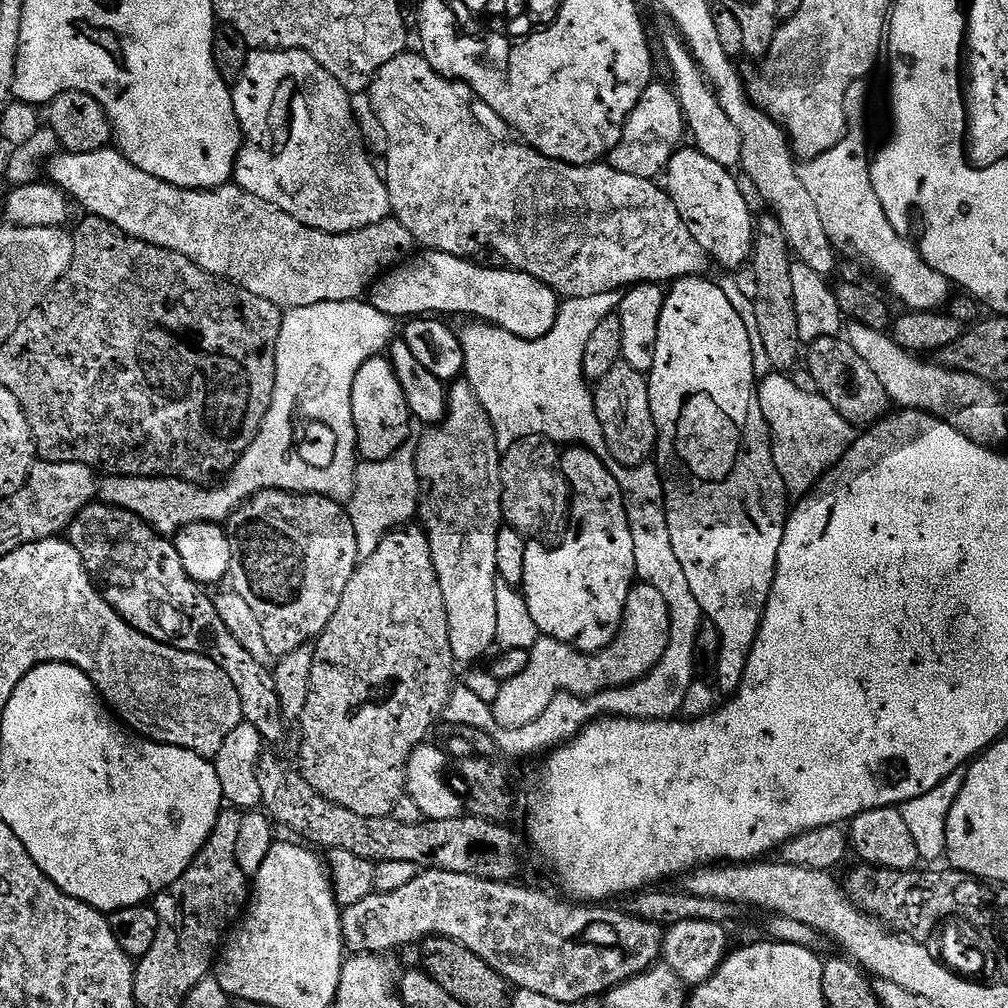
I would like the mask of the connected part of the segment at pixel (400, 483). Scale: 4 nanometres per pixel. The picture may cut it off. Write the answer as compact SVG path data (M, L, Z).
M391 459L357 467L356 488L352 491L347 510L348 517L354 522L354 534L358 538L361 557L374 554L393 528L407 525L411 521L408 519L417 515L422 500L420 475L411 467L399 468L396 463L395 459Z

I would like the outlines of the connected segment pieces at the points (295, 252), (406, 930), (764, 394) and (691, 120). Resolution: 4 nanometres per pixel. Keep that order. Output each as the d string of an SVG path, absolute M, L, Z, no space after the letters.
M112 146L90 154L61 151L51 157L50 163L51 183L67 193L79 207L81 204L89 217L110 222L118 230L142 242L182 254L182 258L190 258L190 262L197 264L203 272L239 284L241 288L250 290L250 294L258 294L258 298L266 298L282 310L361 299L383 273L405 263L414 252L410 230L395 218L357 232L323 232L298 222L298 218L290 218L290 214L280 212L278 206L270 206L270 202L262 202L262 198L254 198L254 194L235 182L211 190L179 188L162 182L146 174L146 170L138 170L138 166L131 164Z
M435 870L421 871L409 878L406 886L391 890L377 890L371 896L362 898L362 902L358 902L351 908L351 951L356 954L388 954L391 948L404 948L407 944L416 943L416 945L419 945L430 936L445 936L451 940L457 940L462 946L466 946L466 950L478 954L478 958L482 958L491 968L498 970L498 974L502 974L509 985L515 986L519 991L542 994L546 998L554 998L554 1002L562 1002L565 1006L574 1006L583 1000L603 997L620 984L624 984L636 976L643 976L649 968L661 959L665 934L665 929L661 925L639 920L636 916L628 915L627 911L624 910L615 912L612 906L581 906L579 903L565 902L563 899L560 899L561 901L551 900L544 892L535 892L532 888L519 888L518 885L519 883L516 882L474 878L470 874L454 874L453 872L437 872Z
M772 375L776 376L768 376L765 380L763 377L758 384L762 414L768 423L768 432L772 435L774 462L782 474L784 485L787 486L789 493L791 493L793 497L800 498L811 492L812 489L819 484L820 477L834 467L838 461L848 453L848 448L854 439L854 428L850 422L846 421L838 414L838 411L834 410L834 406L832 406L820 392L816 390L807 392L806 389L799 388L799 386L788 377L791 375Z
M676 34L665 38L664 56L668 59L669 66L672 67L673 81L671 80L671 83L674 85L677 98L680 99L691 143L702 154L706 154L707 158L711 158L728 169L735 169L742 158L742 138L738 134L738 126L734 126L734 122L726 118L726 110L722 110L716 91L704 77L700 64L693 58L688 45Z

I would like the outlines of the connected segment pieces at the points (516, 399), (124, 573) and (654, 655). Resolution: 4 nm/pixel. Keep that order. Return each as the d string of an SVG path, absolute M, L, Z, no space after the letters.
M619 291L606 294L590 294L590 298L565 299L556 317L556 325L537 340L518 338L495 324L468 322L458 335L464 348L466 382L471 385L480 405L492 420L496 441L501 449L517 444L527 436L545 436L558 446L587 446L598 456L609 455L608 444L602 438L600 419L596 413L596 398L586 379L586 357L590 334L598 330L602 318L613 315L619 309L622 296Z
M93 502L77 514L76 519L68 525L66 529L66 539L69 544L72 544L77 550L78 554L83 558L84 565L88 567L88 572L92 579L96 581L99 589L104 594L104 599L108 601L108 605L119 614L121 618L132 628L138 629L142 635L149 636L152 640L156 640L160 644L171 644L173 648L182 650L183 652L193 652L199 656L208 656L216 664L222 666L222 670L226 670L226 674L230 674L230 680L234 682L234 686L238 690L238 694L242 698L242 710L244 711L244 720L247 723L253 724L264 737L265 741L274 742L279 741L283 735L283 710L282 702L280 701L278 690L275 688L275 678L273 676L273 669L262 666L262 662L258 662L258 658L254 658L254 654L250 654L250 650L246 650L246 646L242 646L242 642L238 642L238 638L234 638L234 634L226 626L226 622L222 622L220 617L220 609L217 601L211 600L207 596L205 589L201 585L192 580L190 574L186 572L186 566L183 565L183 560L178 554L175 543L167 536L161 536L157 533L155 528L152 528L144 520L139 520L132 512L126 511L125 508L115 508L112 504L103 502Z
M636 582L632 585L632 593L624 607L624 617L620 623L618 634L607 648L595 654L580 652L568 644L558 642L549 636L540 636L536 644L530 649L526 670L514 678L503 681L499 685L500 693L494 700L496 723L500 728L514 728L522 724L534 722L550 706L550 702L560 693L569 696L593 696L599 692L606 692L610 688L624 688L636 680L643 680L649 672L661 667L668 643L672 637L672 610L669 597L664 597L652 582Z

